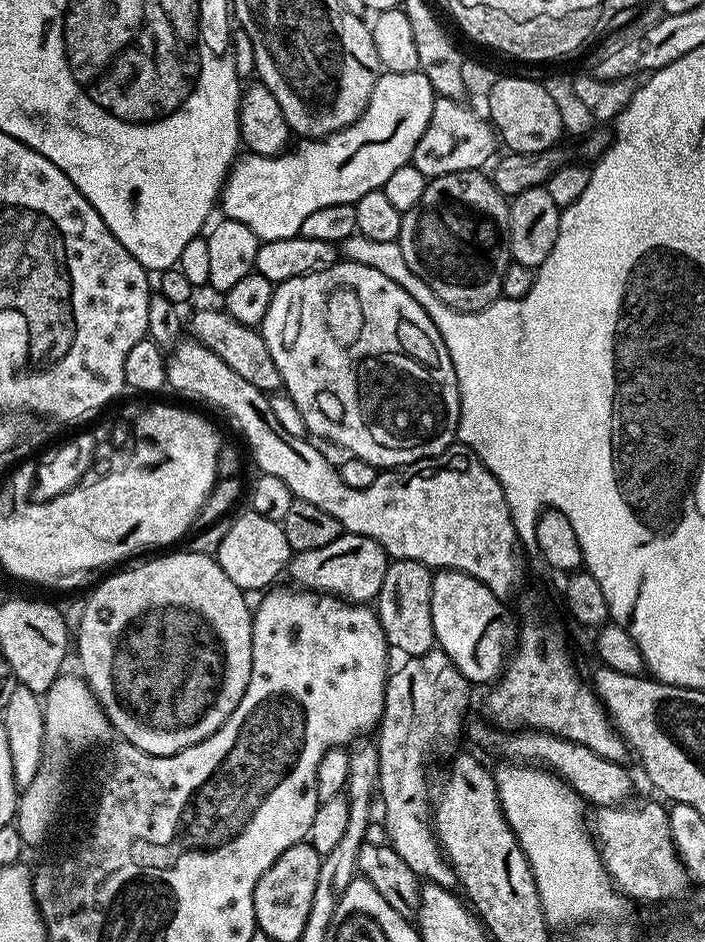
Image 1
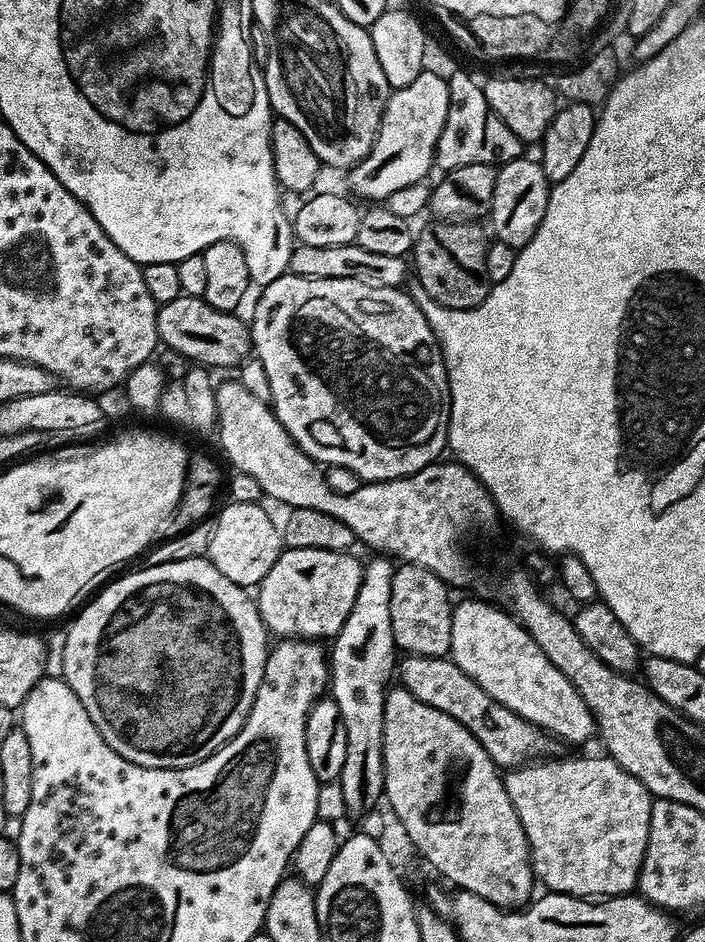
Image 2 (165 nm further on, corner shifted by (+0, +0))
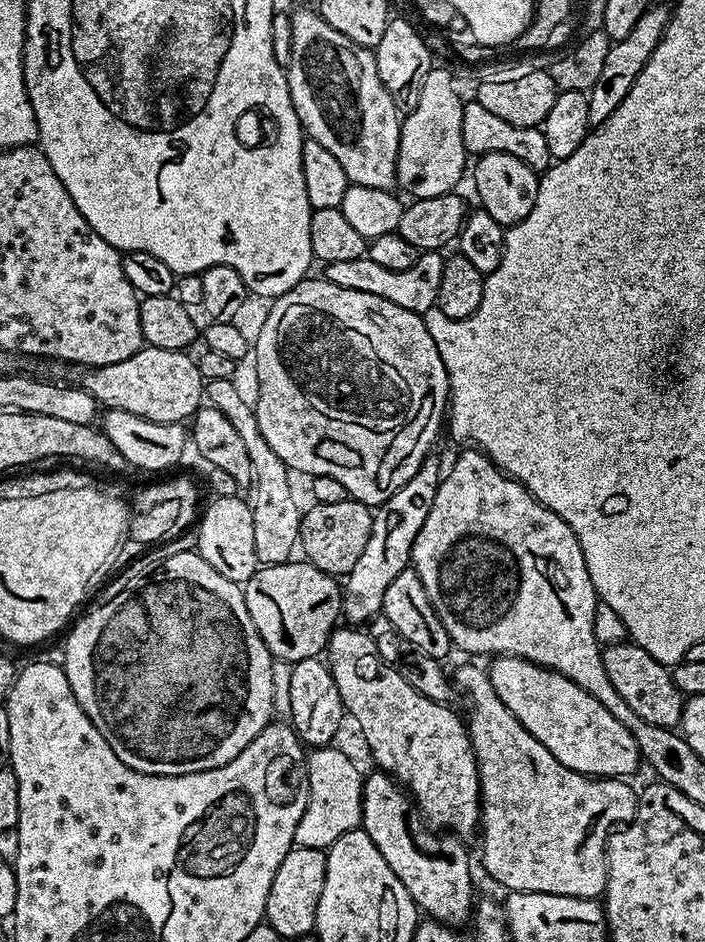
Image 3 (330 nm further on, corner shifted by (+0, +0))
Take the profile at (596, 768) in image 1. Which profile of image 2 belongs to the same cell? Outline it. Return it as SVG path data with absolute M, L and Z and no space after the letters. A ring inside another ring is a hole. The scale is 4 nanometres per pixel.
M405 655L398 664L398 680L411 696L418 698L418 702L434 706L434 710L442 710L442 714L450 714L450 718L466 726L501 770L519 768L537 758L547 757L558 747L557 741L547 732L526 722L526 718L502 706L502 702L490 698L490 694L486 694L486 690L450 658Z

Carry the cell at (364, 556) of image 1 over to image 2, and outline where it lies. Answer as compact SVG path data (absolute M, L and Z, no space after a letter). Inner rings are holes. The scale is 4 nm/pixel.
M289 548L281 551L278 562L270 566L270 574L258 586L260 593L255 593L256 609L264 620L264 627L269 633L280 638L303 638L319 641L320 636L334 638L346 622L346 614L358 598L358 586L362 586L364 564L351 551L335 552L334 550L314 550L313 548Z

